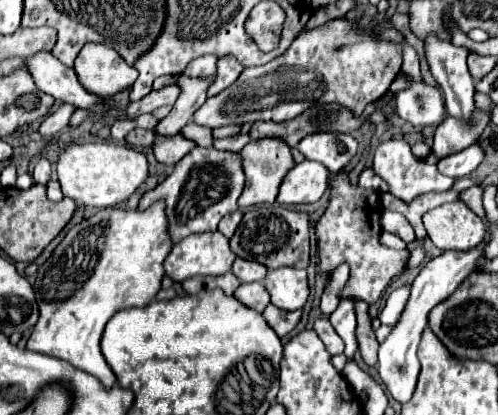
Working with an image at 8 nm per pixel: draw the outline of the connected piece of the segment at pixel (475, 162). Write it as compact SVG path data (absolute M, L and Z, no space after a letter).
M474 143L466 149L462 149L460 153L454 153L446 159L442 159L438 163L438 171L442 175L448 175L448 177L454 177L454 179L460 179L460 177L466 177L470 175L482 161L482 155L480 155L480 145Z

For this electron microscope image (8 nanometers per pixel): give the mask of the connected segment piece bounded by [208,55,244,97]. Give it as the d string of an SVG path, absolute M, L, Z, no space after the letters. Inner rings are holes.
M232 55L220 57L217 62L216 78L208 87L208 97L214 97L220 91L224 91L226 87L230 87L240 77L242 71L244 71L244 67L238 63L236 57L232 57Z

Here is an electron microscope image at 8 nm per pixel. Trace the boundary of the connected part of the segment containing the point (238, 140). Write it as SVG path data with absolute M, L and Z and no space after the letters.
M242 131L240 135L234 135L234 137L214 139L214 147L216 149L226 149L226 151L240 151L248 141L250 141L250 135L246 131Z

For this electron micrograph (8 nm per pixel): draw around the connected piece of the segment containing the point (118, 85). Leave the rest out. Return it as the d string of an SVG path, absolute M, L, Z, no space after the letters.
M86 43L74 61L78 81L96 97L110 97L134 85L138 71L130 67L118 51L102 43Z

